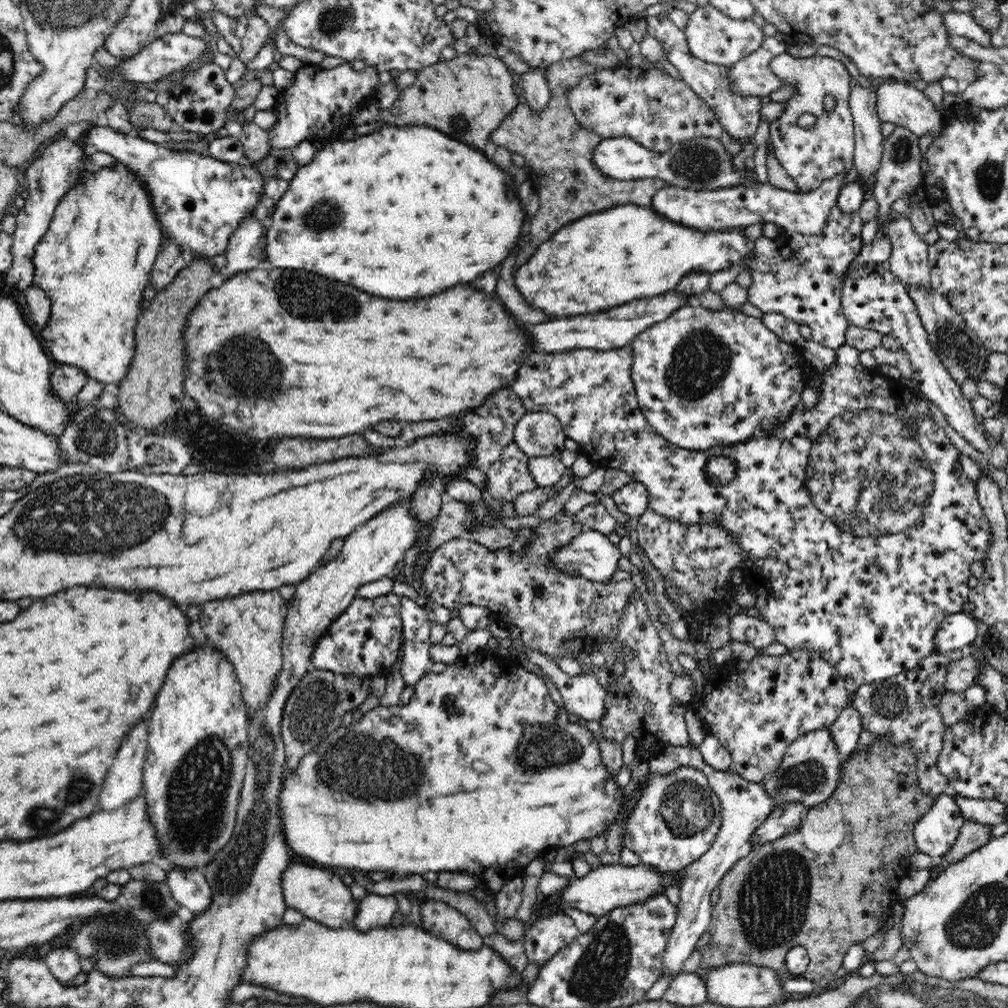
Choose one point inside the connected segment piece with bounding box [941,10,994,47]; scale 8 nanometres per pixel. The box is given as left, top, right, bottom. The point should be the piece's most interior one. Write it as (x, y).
(957, 23)

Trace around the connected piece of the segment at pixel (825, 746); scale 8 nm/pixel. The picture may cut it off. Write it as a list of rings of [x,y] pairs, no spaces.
[[[822,727],[803,734],[798,740],[795,740],[786,750],[778,769],[761,783],[766,793],[776,801],[775,809],[782,808],[784,803],[802,800],[808,811],[817,804],[826,802],[832,796],[832,792],[836,790],[841,780],[842,762],[830,728]]]

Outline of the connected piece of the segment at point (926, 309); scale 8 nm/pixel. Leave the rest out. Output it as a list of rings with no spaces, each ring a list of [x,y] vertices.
[[[908,286],[908,295],[916,304],[920,321],[924,325],[929,337],[929,344],[934,347],[940,360],[947,367],[951,377],[961,385],[964,380],[981,380],[988,364],[989,349],[984,348],[974,332],[967,328],[967,324],[950,302],[934,289],[922,289],[922,287]]]

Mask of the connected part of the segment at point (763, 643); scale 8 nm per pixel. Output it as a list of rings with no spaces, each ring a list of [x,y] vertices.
[[[739,612],[729,618],[730,640],[738,640],[757,650],[770,646],[775,640],[774,629],[770,623],[759,617]]]

